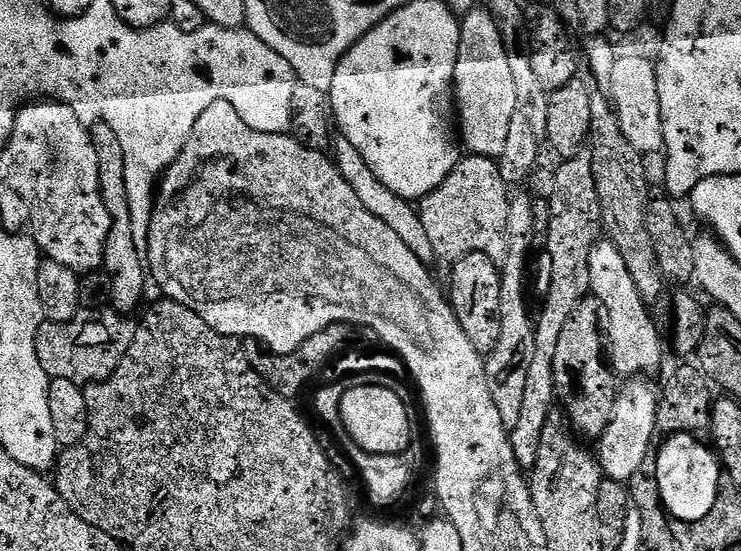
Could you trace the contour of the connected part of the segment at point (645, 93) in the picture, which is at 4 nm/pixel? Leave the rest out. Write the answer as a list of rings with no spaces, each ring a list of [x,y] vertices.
[[[624,56],[617,59],[614,74],[606,85],[610,91],[610,99],[616,109],[616,117],[622,126],[622,134],[626,134],[626,142],[634,146],[642,154],[648,152],[664,152],[664,127],[662,126],[662,106],[658,102],[658,78],[656,65],[644,56]]]

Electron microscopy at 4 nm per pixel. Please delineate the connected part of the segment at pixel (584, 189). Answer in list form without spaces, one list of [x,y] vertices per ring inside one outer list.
[[[577,154],[559,165],[556,177],[552,180],[552,201],[548,204],[548,260],[552,263],[552,281],[548,284],[548,297],[540,308],[540,317],[535,317],[534,358],[530,370],[526,370],[526,394],[522,398],[522,415],[518,417],[518,426],[510,430],[510,439],[514,446],[514,458],[521,469],[530,470],[538,462],[538,446],[542,446],[542,430],[546,430],[548,415],[554,410],[558,397],[554,382],[554,353],[558,350],[558,337],[562,335],[570,314],[589,295],[590,288],[590,252],[602,236],[602,210],[598,198],[598,186],[594,186],[592,158],[588,154]]]

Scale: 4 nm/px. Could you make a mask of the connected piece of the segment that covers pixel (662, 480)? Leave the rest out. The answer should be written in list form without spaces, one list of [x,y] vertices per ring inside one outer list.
[[[673,433],[656,455],[656,508],[660,508],[664,520],[684,524],[684,528],[696,528],[696,524],[708,520],[722,487],[722,465],[717,453],[696,439],[691,433]]]

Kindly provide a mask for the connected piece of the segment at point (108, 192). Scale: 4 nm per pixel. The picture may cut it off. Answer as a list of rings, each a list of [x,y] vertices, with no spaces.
[[[97,123],[91,129],[92,141],[98,154],[98,182],[102,202],[106,202],[106,210],[110,210],[112,225],[106,240],[103,271],[112,283],[110,304],[121,314],[132,314],[144,300],[144,287],[148,284],[148,272],[145,253],[138,250],[138,242],[134,242],[134,222],[132,221],[132,198],[130,195],[130,173],[124,161],[124,147],[118,142],[118,134],[110,130],[110,126]]]

